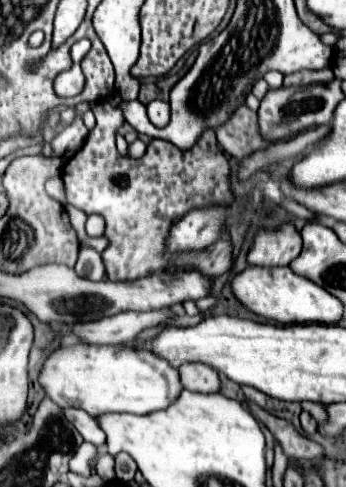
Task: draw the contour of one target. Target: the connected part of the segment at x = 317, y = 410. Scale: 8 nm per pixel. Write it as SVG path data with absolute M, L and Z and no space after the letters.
M302 402L300 406L302 406L302 410L310 412L310 416L312 416L314 420L318 420L318 422L326 418L326 412L324 412L324 406L322 406L322 404L316 404L316 402Z

